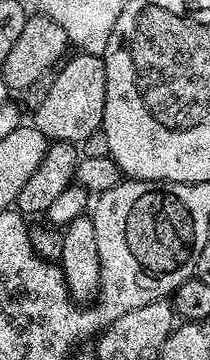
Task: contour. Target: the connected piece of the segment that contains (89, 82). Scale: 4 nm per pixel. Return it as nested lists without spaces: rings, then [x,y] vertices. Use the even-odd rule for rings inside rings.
[[[85,52],[76,54],[76,57],[65,59],[59,65],[57,78],[51,84],[42,106],[34,111],[34,127],[42,130],[42,134],[49,142],[67,140],[69,142],[82,142],[90,138],[90,134],[101,131],[104,122],[104,107],[106,106],[106,66],[103,59],[91,56]]]

